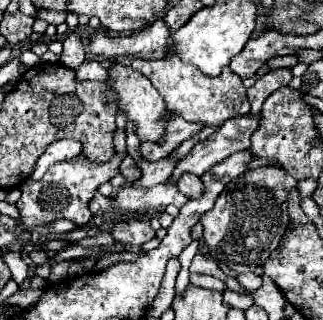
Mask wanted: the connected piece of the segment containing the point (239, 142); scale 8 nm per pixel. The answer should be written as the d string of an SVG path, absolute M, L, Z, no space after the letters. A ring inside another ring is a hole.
M243 115L223 123L211 137L197 143L189 151L189 155L177 163L171 175L171 183L175 185L185 173L201 177L205 171L209 171L215 163L223 161L225 157L249 149L249 137L257 129L257 125L259 115Z

